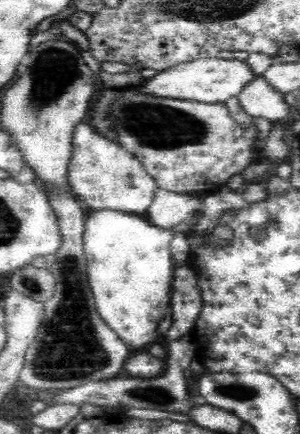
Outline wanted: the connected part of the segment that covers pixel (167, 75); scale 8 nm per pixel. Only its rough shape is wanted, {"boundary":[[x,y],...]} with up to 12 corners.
{"boundary":[[200,59],[142,86],[162,99],[214,104],[238,97],[256,73],[246,61]]}

